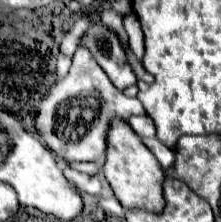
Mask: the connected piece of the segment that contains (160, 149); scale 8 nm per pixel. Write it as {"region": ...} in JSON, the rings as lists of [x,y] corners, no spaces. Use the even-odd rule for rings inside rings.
{"region":[[[147,138],[147,148],[157,156],[157,160],[161,162],[161,166],[167,170],[173,166],[175,162],[175,154],[173,150],[169,150],[165,144],[161,144],[157,138]]]}

